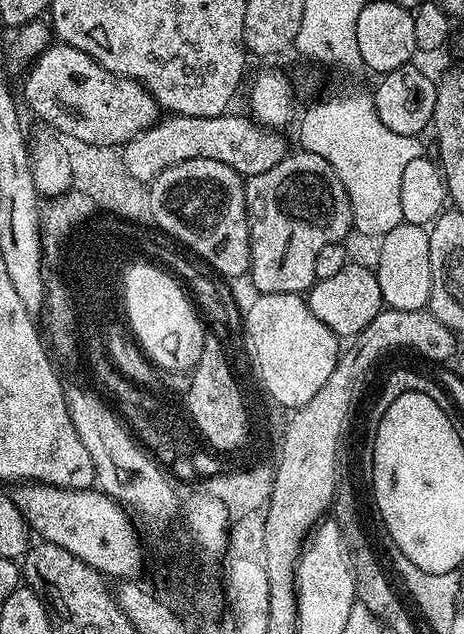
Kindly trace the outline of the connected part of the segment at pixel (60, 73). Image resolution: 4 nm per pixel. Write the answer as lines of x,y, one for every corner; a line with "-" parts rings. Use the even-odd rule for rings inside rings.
50,43
37,55
36,60
28,65
29,73
25,76
25,85
21,92
25,95
25,104
45,124
50,124
57,132
70,136
73,142
85,142
96,147
116,149
136,138
143,130
147,130
159,119
157,100
137,80
115,74
107,70
95,58
83,54
70,44

